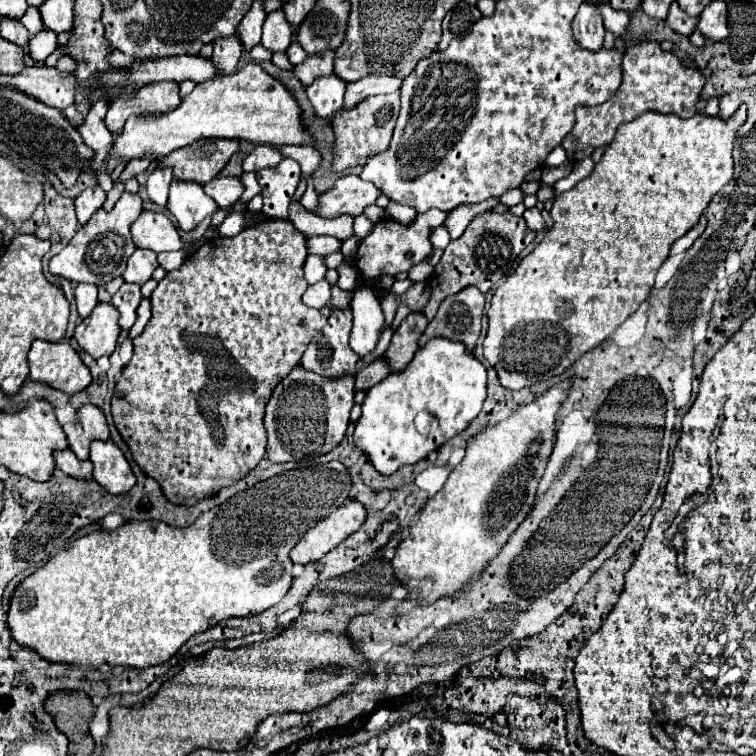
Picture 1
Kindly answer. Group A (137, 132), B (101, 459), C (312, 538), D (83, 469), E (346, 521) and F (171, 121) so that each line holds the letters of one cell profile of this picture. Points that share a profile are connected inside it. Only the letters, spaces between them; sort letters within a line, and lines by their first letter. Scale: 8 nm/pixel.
A F
B
C E
D

